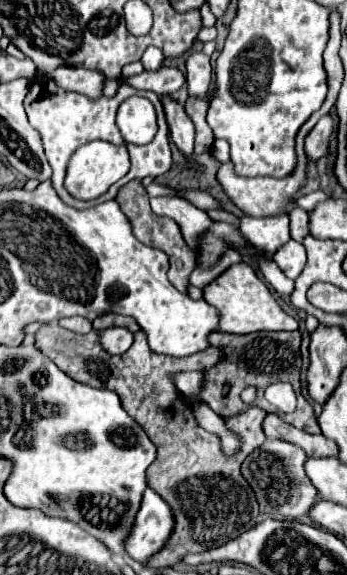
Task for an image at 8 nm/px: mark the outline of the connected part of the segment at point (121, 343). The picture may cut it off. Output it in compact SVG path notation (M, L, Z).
M109 328L103 330L101 344L109 354L125 354L133 344L133 334L127 328Z

